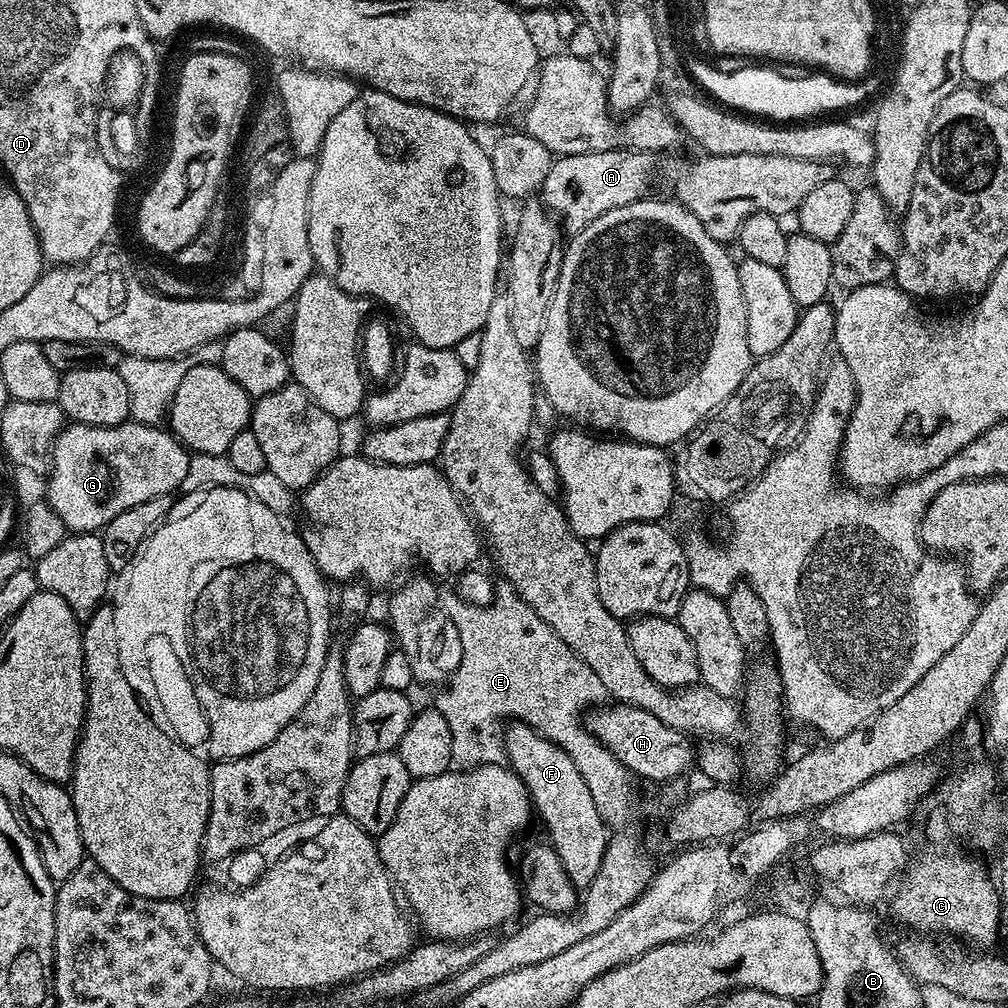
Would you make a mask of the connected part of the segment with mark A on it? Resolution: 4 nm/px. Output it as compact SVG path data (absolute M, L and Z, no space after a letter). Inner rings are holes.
M631 150L556 156L550 166L550 174L546 174L542 189L543 203L553 217L559 220L560 216L559 223L565 233L581 232L590 226L590 222L594 222L594 218L606 214L606 210L645 199L649 195L648 187L652 184L656 160L657 157L651 152Z

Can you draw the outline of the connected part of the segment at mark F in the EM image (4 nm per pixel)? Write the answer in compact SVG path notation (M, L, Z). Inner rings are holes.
M509 723L502 735L507 763L526 786L535 815L538 820L540 816L544 823L549 836L547 839L558 854L562 866L571 869L572 864L588 864L592 860L592 852L601 854L606 851L610 837L609 825L598 814L598 806L594 806L594 794L590 794L586 778L578 774L574 758L538 734L529 724Z

